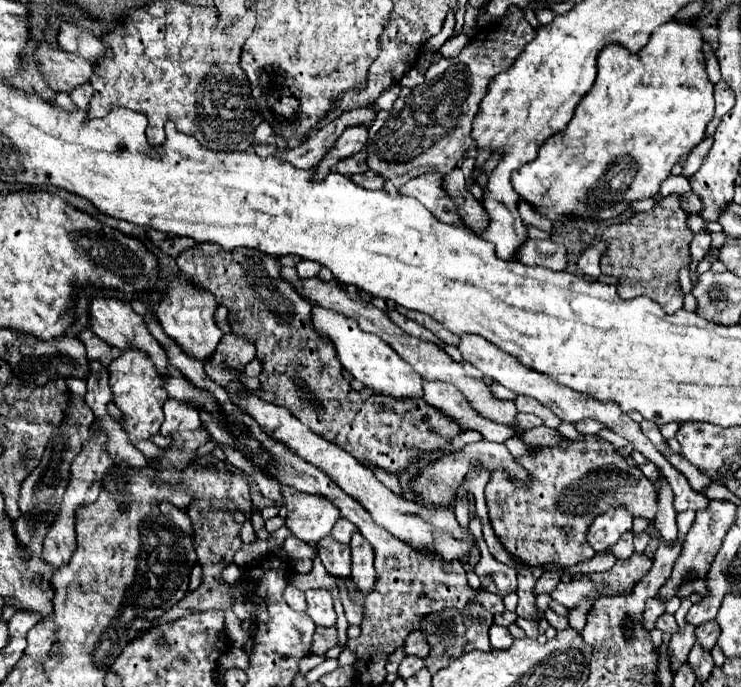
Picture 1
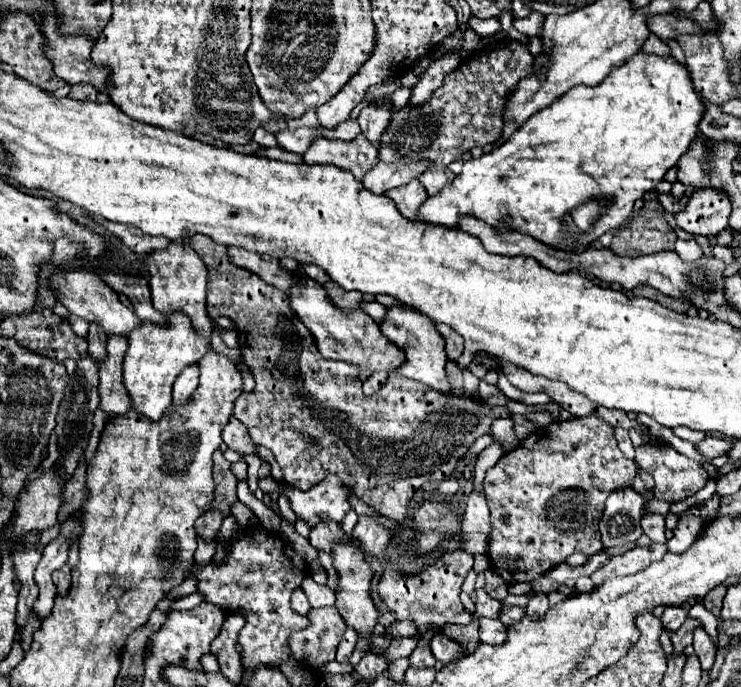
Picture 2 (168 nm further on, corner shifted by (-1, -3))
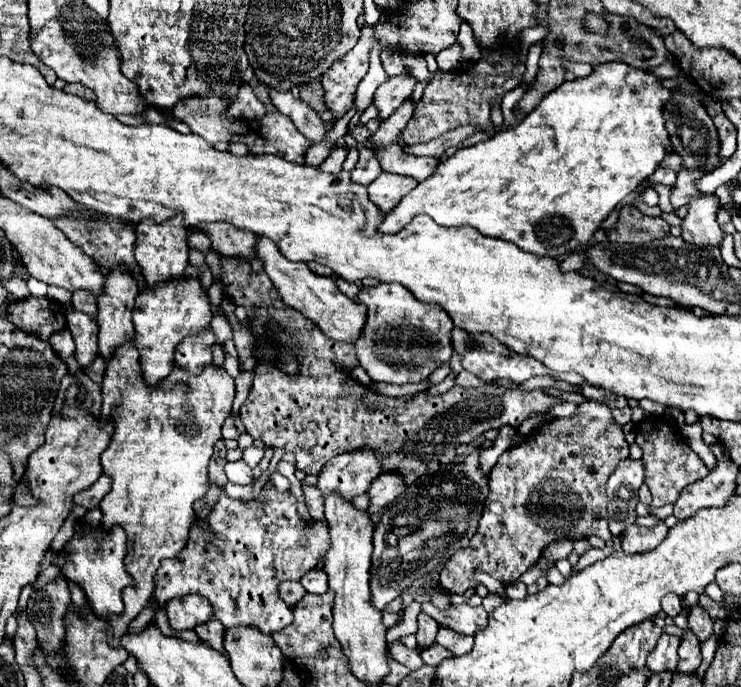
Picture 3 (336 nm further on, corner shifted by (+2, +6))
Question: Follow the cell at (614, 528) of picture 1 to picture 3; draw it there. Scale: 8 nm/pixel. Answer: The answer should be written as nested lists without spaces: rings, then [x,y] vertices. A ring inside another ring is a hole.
[[[626,457],[608,479],[608,523],[612,535],[620,535],[636,519],[638,489],[644,483],[644,465]]]

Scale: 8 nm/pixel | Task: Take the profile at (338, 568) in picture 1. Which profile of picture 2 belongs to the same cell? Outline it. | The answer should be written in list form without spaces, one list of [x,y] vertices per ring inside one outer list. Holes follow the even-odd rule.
[[[321,522],[319,526],[315,526],[311,530],[311,536],[309,536],[309,542],[317,548],[317,550],[323,550],[327,554],[331,554],[333,550],[333,544],[337,542],[347,542],[349,538],[345,536],[345,532],[341,530],[341,526],[337,522]]]

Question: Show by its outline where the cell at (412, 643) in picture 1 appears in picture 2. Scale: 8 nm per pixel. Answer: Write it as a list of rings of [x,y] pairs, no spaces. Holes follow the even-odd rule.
[[[435,634],[435,636],[431,638],[429,646],[431,646],[433,656],[435,656],[439,662],[443,662],[443,664],[449,664],[449,662],[457,660],[459,654],[463,654],[461,648],[459,648],[451,638],[447,638],[447,636],[443,636],[443,634]]]

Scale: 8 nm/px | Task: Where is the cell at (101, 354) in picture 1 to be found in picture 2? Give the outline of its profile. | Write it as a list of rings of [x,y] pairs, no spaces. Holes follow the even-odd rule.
[[[69,314],[67,316],[67,322],[71,324],[71,328],[73,328],[73,332],[75,334],[79,334],[79,336],[87,336],[87,332],[89,332],[89,324],[83,320],[83,318],[77,318],[77,316],[73,316],[73,314]]]

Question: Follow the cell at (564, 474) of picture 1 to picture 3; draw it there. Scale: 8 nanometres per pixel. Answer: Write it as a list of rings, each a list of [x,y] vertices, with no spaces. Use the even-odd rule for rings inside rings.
[[[588,401],[588,403],[578,405],[576,413],[574,413],[572,417],[568,417],[568,419],[556,419],[556,421],[550,419],[548,425],[540,427],[538,431],[534,431],[530,437],[526,437],[526,441],[522,441],[522,443],[510,447],[508,451],[504,451],[504,453],[500,455],[498,463],[496,463],[494,469],[490,471],[490,495],[488,495],[488,499],[484,501],[484,513],[482,513],[478,531],[476,531],[476,535],[470,539],[470,545],[468,545],[466,549],[456,551],[456,553],[448,559],[448,563],[446,563],[444,569],[440,571],[440,585],[442,585],[444,589],[448,589],[450,593],[466,593],[468,589],[476,589],[476,587],[478,587],[478,581],[476,581],[476,577],[474,577],[476,571],[484,571],[484,573],[488,573],[490,577],[498,579],[500,583],[508,585],[508,583],[518,581],[518,577],[520,577],[522,573],[526,573],[532,565],[536,565],[538,559],[540,559],[540,555],[542,555],[542,551],[544,551],[546,545],[552,543],[552,541],[558,541],[558,539],[572,539],[572,541],[576,541],[576,539],[584,539],[584,537],[590,537],[590,535],[598,535],[600,539],[610,541],[610,539],[612,539],[612,533],[610,533],[610,529],[608,529],[608,519],[604,517],[604,485],[606,485],[608,477],[614,473],[616,465],[618,465],[624,457],[628,457],[628,443],[626,443],[626,439],[624,439],[622,427],[614,421],[614,417],[612,417],[612,413],[610,413],[610,407],[608,407],[606,403]]]

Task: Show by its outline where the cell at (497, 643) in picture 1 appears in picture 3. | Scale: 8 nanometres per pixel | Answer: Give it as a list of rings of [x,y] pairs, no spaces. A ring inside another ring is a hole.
[[[424,603],[422,611],[428,613],[440,627],[448,627],[462,635],[474,635],[488,623],[488,613],[484,607],[472,607],[468,603],[450,605],[448,609],[438,609],[432,603]]]

